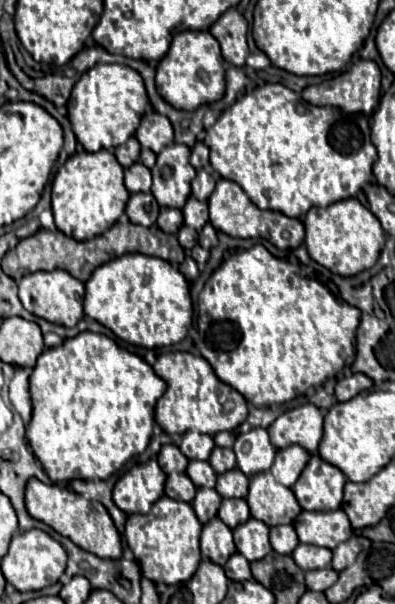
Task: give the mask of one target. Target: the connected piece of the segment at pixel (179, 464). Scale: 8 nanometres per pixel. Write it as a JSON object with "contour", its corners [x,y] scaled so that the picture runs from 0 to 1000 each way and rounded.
{"contour":[[[420,735],[410,738],[405,752],[400,752],[400,768],[415,778],[415,785],[435,785],[435,781],[466,781],[476,772],[476,758],[456,748],[451,738],[441,735]]]}

